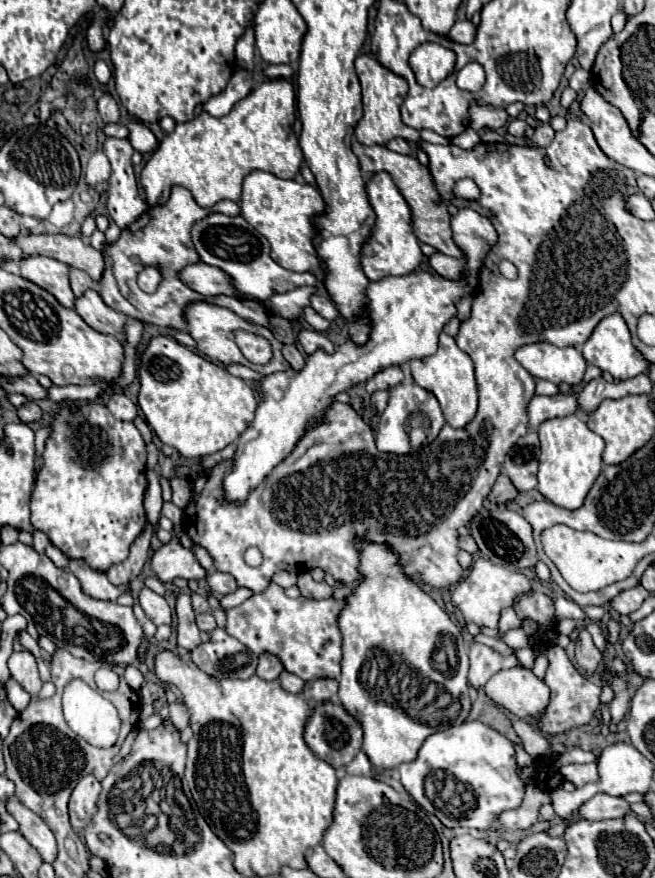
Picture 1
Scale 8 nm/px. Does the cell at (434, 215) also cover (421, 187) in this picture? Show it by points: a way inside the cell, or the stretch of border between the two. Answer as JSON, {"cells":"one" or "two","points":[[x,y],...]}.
{"cells":"one","points":[[427,201]]}

